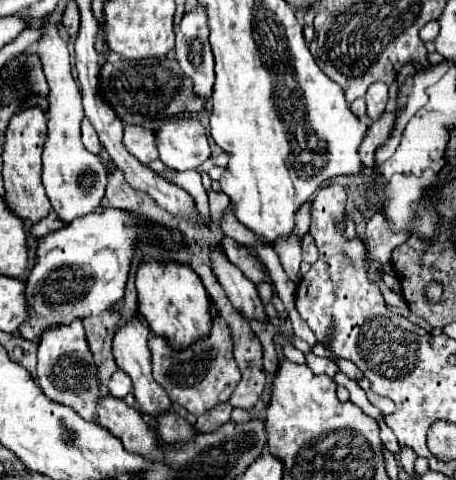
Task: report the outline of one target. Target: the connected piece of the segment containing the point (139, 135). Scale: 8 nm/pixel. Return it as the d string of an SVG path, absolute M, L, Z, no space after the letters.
M125 125L123 145L143 165L149 165L151 161L159 159L157 137L155 137L155 131L151 131L151 129L145 129L145 127L139 127L139 125Z

